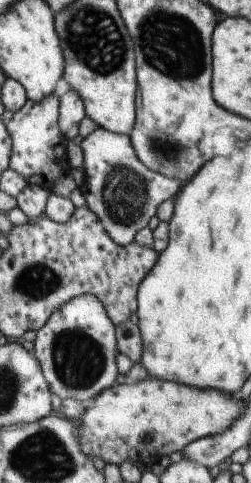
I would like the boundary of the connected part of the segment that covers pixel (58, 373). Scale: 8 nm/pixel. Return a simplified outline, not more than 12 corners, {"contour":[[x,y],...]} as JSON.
{"contour":[[83,293],[36,332],[48,391],[93,399],[116,384],[115,326]]}

